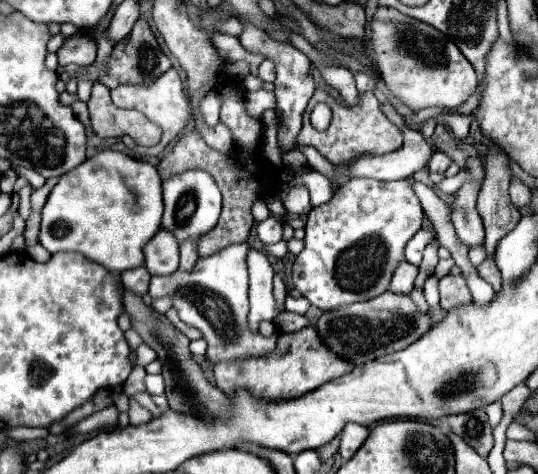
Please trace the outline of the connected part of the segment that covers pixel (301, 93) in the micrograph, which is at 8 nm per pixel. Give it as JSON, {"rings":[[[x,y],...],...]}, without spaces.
{"rings":[[[245,24],[245,32],[239,36],[241,44],[247,48],[247,50],[253,50],[253,52],[261,52],[263,58],[269,58],[275,62],[275,70],[277,70],[277,80],[275,80],[275,96],[277,96],[277,108],[281,110],[283,118],[281,118],[281,132],[277,134],[279,138],[279,144],[283,150],[291,150],[297,146],[295,138],[301,130],[301,114],[309,102],[309,98],[313,96],[315,92],[315,80],[313,80],[313,74],[311,74],[311,64],[309,64],[309,58],[299,52],[295,46],[291,44],[279,44],[279,42],[273,42],[267,32],[247,24]]]}

